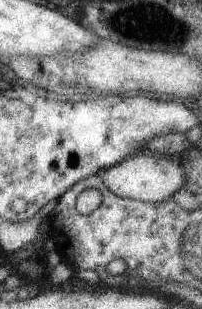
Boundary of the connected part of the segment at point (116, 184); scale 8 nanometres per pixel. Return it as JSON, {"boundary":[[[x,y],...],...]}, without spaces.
{"boundary":[[[150,151],[139,152],[103,170],[100,178],[103,184],[119,198],[161,202],[161,200],[167,200],[179,186],[185,184],[185,168],[175,157],[161,157]]]}

